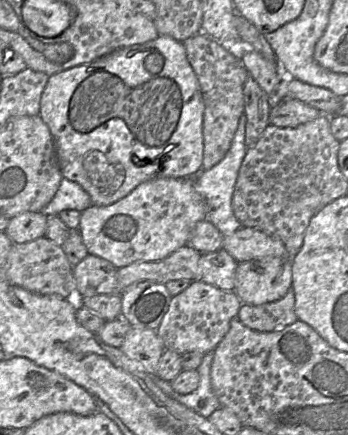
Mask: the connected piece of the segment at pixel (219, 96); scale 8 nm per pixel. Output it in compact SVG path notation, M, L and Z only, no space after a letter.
M202 32L182 43L199 81L204 101L202 170L209 170L223 159L230 148L244 112L243 85L249 73L242 63L240 50L236 51L232 44L221 44Z

